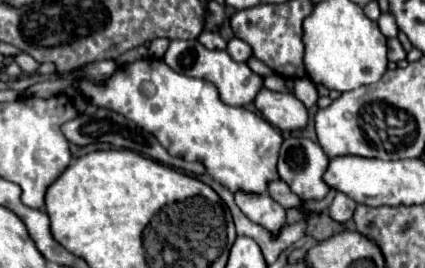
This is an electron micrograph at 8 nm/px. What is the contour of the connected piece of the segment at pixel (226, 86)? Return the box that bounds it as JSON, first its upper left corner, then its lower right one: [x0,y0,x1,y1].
[162,40,264,106]

